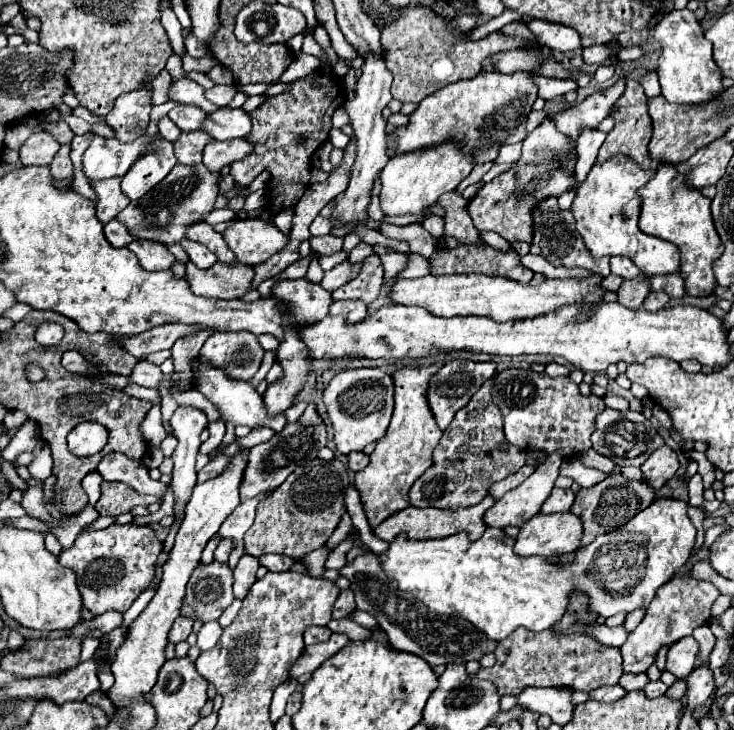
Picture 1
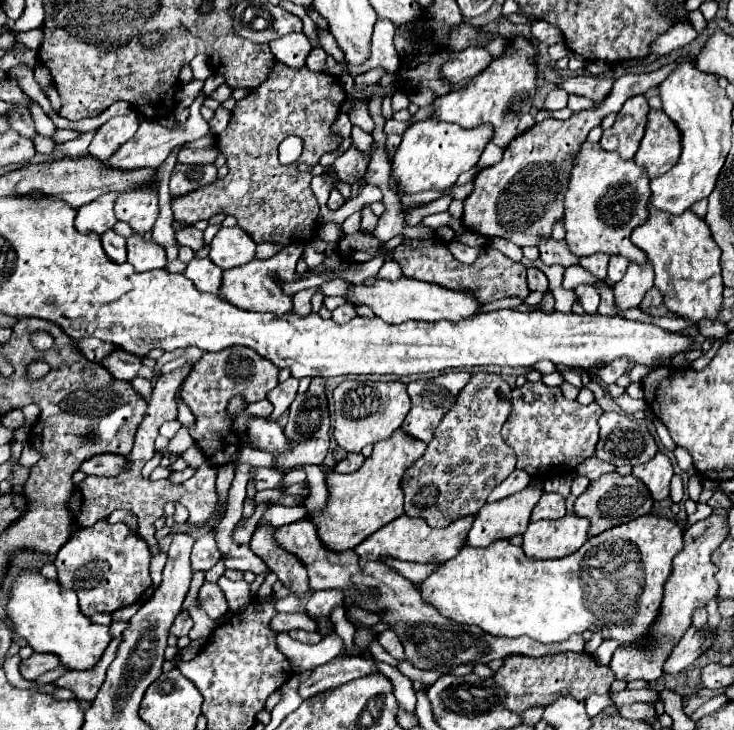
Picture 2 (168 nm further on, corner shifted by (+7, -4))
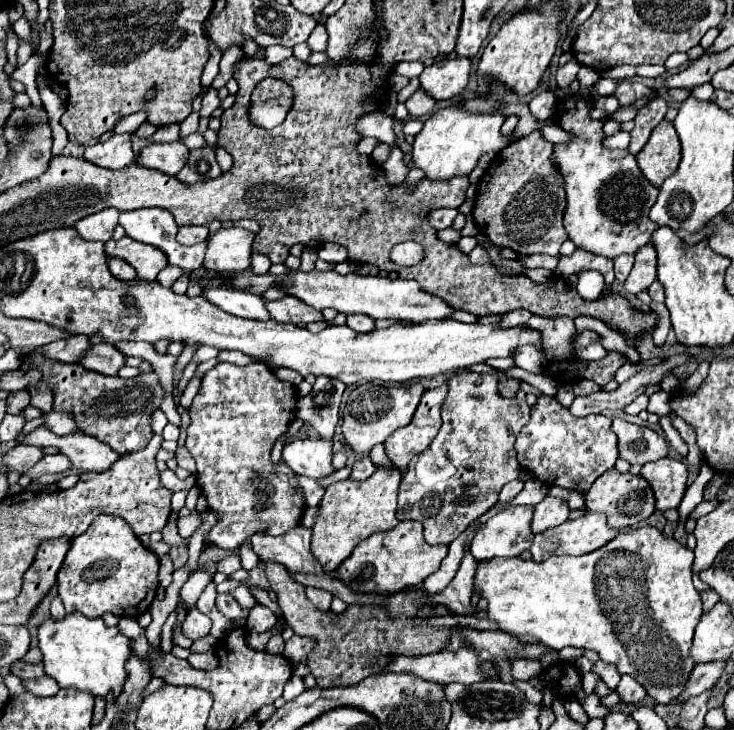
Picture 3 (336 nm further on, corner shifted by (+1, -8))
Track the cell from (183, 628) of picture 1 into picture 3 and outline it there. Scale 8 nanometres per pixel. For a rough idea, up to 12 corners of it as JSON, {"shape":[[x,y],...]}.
{"shape":[[192,608],[182,622],[182,634],[198,640],[210,632],[210,618]]}

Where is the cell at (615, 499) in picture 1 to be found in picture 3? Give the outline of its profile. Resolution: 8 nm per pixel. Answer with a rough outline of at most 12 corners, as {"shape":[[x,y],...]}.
{"shape":[[604,472],[584,496],[586,512],[626,530],[656,510],[642,476]]}

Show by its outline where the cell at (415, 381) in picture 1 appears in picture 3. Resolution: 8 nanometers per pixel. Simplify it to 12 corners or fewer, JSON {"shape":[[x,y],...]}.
{"shape":[[402,472],[326,488],[312,552],[338,568],[362,540],[398,524]]}

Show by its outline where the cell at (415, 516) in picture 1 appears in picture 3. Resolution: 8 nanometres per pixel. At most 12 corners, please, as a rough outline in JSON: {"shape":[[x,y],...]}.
{"shape":[[398,522],[340,564],[354,590],[418,586],[448,554]]}

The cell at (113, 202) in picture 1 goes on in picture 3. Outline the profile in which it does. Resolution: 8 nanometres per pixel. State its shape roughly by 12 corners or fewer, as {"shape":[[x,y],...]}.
{"shape":[[106,208],[74,224],[86,240],[108,242],[120,210]]}

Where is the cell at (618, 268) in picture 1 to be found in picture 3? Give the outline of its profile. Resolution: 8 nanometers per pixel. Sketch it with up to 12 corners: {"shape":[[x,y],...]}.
{"shape":[[634,256],[614,258],[614,274],[622,284],[634,264]]}

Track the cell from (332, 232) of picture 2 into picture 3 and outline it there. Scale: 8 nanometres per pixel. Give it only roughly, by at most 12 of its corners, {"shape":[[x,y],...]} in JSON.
{"shape":[[324,244],[318,256],[324,262],[344,262],[346,250],[338,244]]}

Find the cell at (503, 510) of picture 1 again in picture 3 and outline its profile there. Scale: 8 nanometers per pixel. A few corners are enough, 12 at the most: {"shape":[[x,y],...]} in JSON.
{"shape":[[534,506],[498,512],[476,532],[476,560],[532,546]]}

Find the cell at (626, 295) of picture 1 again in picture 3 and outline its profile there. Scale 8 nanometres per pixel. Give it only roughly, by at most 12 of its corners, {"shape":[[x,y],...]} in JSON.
{"shape":[[650,244],[638,250],[624,288],[648,290],[656,280],[656,252]]}

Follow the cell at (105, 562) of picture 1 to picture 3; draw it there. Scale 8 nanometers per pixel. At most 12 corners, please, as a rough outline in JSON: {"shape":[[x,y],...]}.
{"shape":[[100,514],[58,572],[66,612],[136,618],[158,556]]}

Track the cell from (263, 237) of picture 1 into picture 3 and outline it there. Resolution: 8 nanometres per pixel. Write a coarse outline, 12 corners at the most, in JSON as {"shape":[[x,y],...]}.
{"shape":[[220,228],[208,236],[204,266],[236,274],[252,262],[254,234]]}

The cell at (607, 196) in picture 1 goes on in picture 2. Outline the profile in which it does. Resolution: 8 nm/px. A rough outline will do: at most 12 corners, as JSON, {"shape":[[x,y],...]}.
{"shape":[[584,142],[564,198],[570,252],[622,254],[646,222],[650,180]]}

